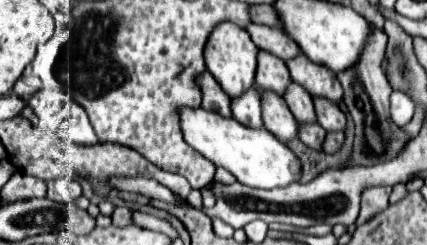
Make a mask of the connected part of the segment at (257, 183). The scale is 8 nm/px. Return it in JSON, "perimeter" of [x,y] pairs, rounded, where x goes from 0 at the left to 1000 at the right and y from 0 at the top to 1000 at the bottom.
{"perimeter":[[[431,441],[422,449],[422,514],[431,539],[431,571],[464,612],[478,645],[496,653],[506,678],[529,686],[553,735],[571,759],[590,767],[670,767],[703,735],[707,669],[698,637],[646,555],[637,555],[623,522],[595,531],[567,514],[543,482],[520,482],[506,457],[487,457],[478,441]]]}

